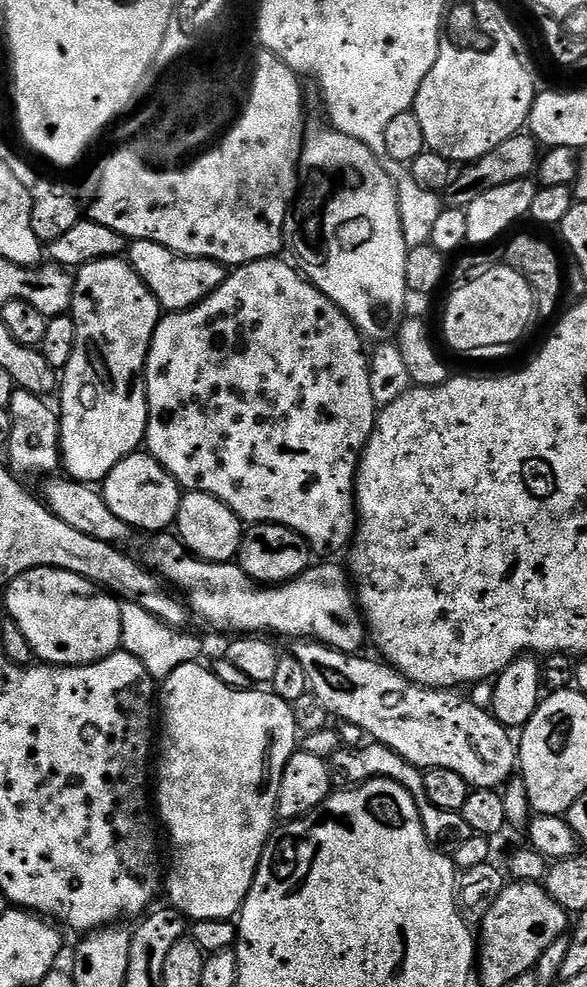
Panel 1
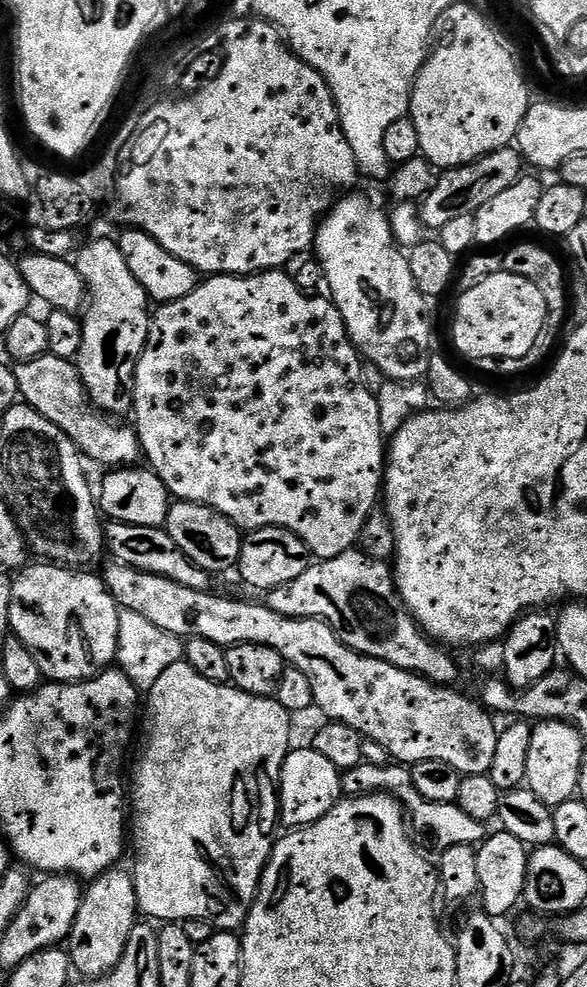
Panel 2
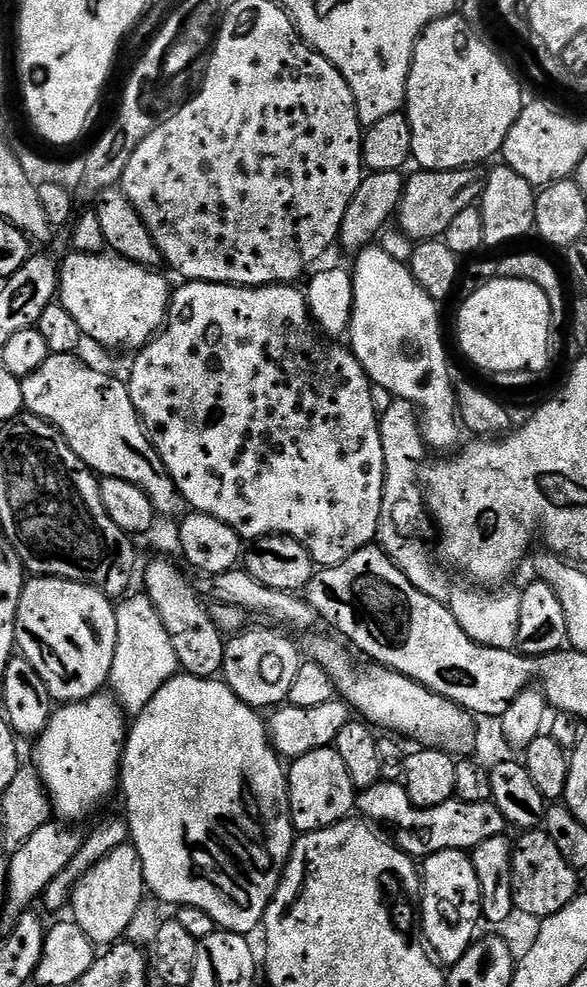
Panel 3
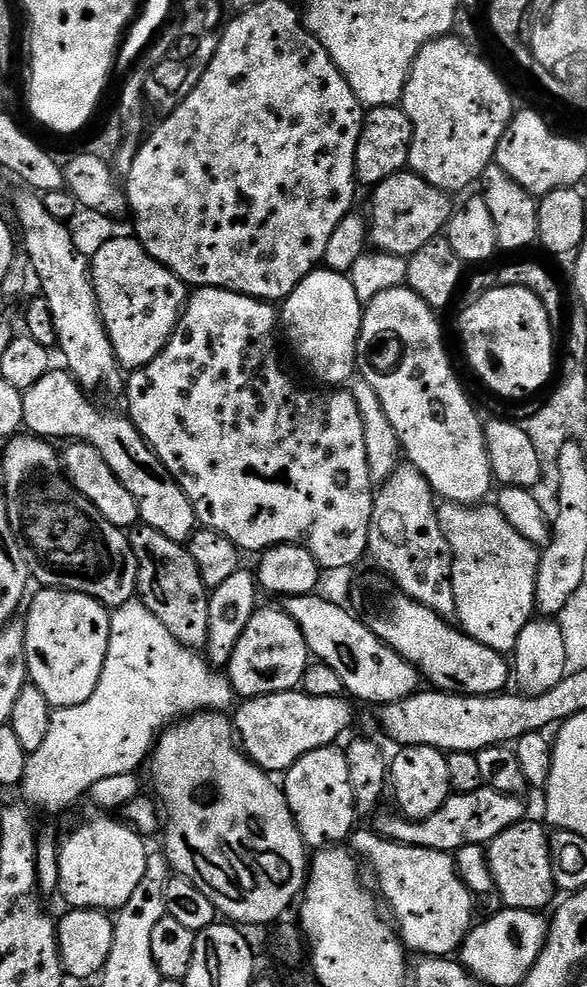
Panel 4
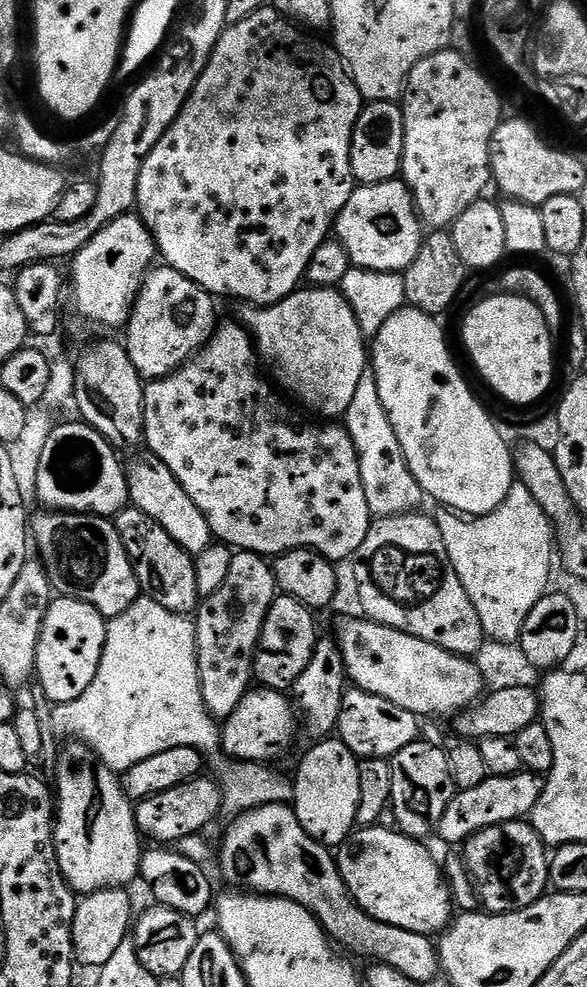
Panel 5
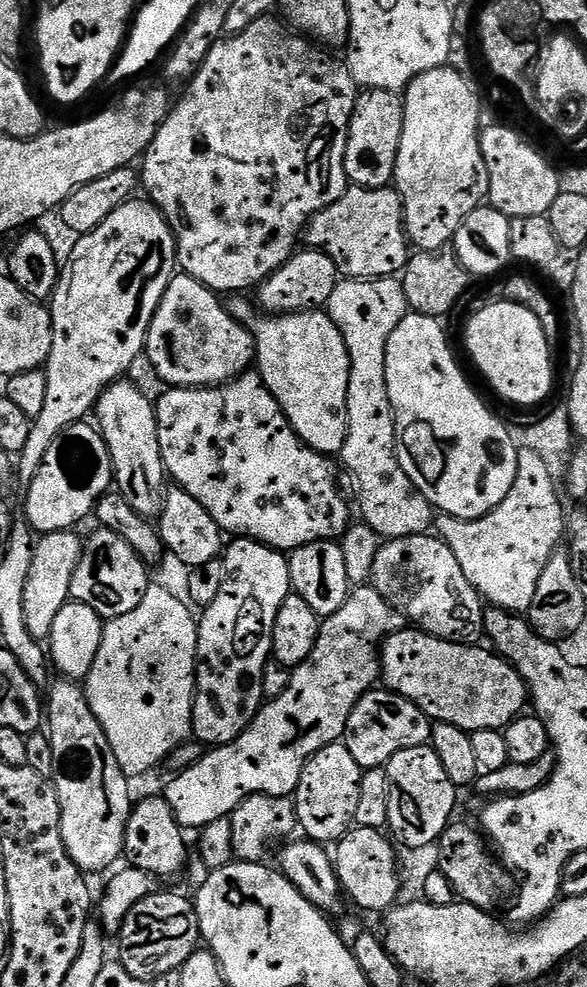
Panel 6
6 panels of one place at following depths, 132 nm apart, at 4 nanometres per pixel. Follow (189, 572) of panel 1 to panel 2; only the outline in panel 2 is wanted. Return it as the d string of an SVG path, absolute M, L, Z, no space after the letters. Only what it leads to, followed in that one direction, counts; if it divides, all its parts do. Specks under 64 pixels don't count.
M363 550L313 562L306 574L298 574L294 582L286 582L286 586L267 593L266 603L270 610L278 610L283 616L326 622L336 637L356 652L390 662L434 684L452 686L460 676L459 666L452 661L453 653L429 640L412 619L396 589L393 565L368 556Z

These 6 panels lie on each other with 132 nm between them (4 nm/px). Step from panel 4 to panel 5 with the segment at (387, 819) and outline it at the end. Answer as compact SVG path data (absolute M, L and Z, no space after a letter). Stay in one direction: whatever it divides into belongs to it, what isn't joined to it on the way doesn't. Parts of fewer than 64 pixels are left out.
M521 770L512 776L488 775L478 786L470 790L459 790L446 806L446 814L442 814L438 825L438 836L448 844L463 845L474 834L486 830L490 826L498 826L506 822L524 820L531 817L534 806L544 789L543 775Z

